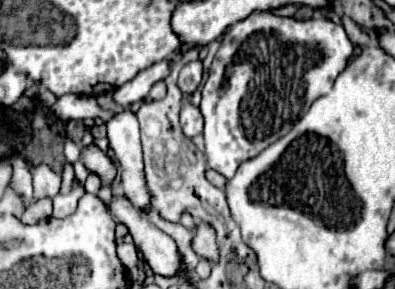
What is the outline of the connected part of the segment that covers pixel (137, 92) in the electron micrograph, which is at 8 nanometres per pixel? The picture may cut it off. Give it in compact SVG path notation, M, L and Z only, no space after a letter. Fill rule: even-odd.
M163 59L163 61L155 63L153 67L141 71L133 81L121 85L121 87L113 93L113 97L115 97L115 101L117 101L121 107L129 107L131 103L141 101L143 97L147 97L147 93L149 93L149 89L153 87L153 83L163 81L169 73L171 73L171 61Z

